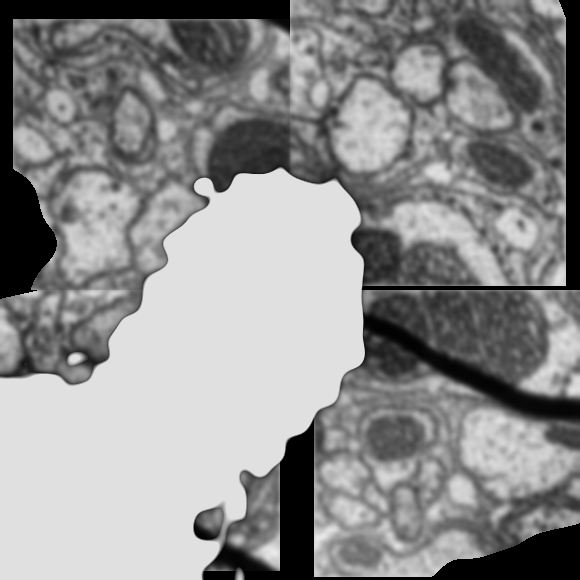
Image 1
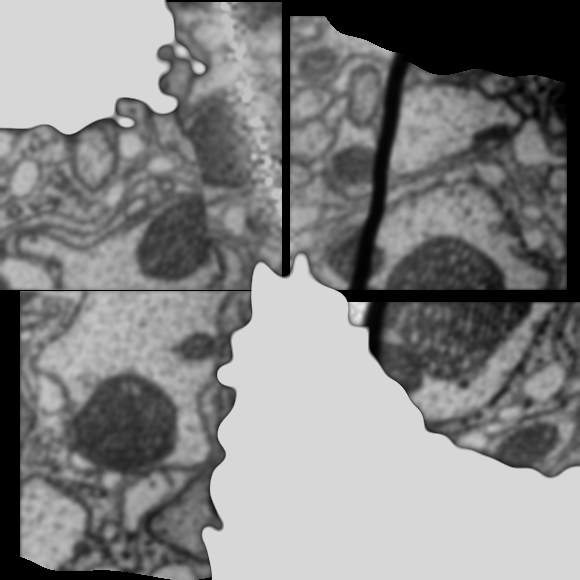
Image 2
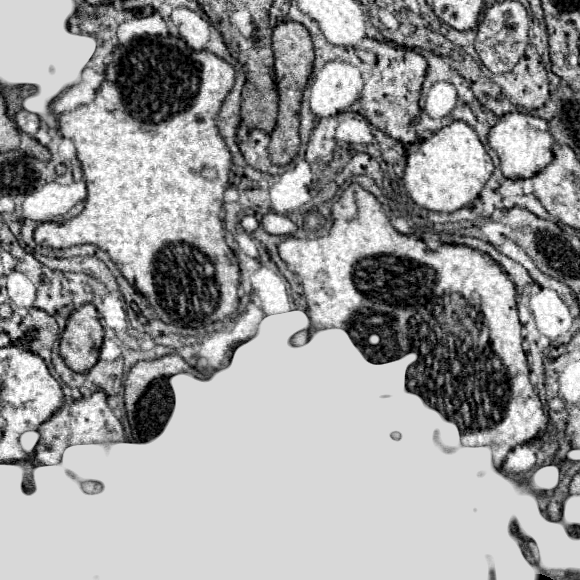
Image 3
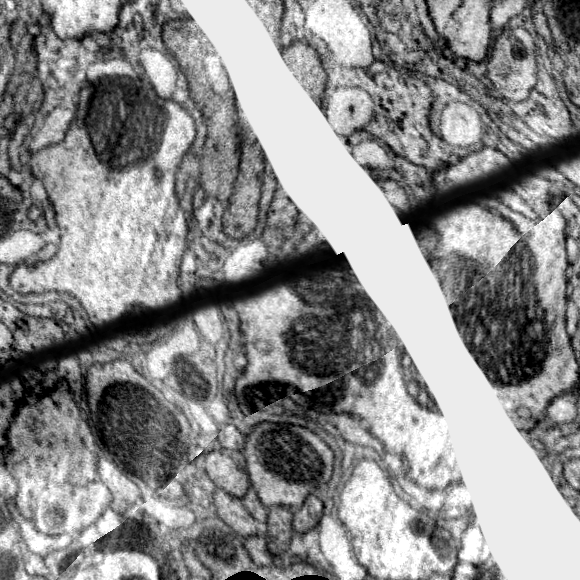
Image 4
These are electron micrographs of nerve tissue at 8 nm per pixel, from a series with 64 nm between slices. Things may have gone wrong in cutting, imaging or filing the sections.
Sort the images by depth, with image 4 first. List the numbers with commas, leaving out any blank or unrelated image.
4, 3, 1, 2

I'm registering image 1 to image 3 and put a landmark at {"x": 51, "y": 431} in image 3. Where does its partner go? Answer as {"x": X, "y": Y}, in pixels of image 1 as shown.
{"x": 139, "y": 228}

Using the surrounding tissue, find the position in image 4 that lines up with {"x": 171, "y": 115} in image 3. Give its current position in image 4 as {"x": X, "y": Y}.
{"x": 134, "y": 166}

